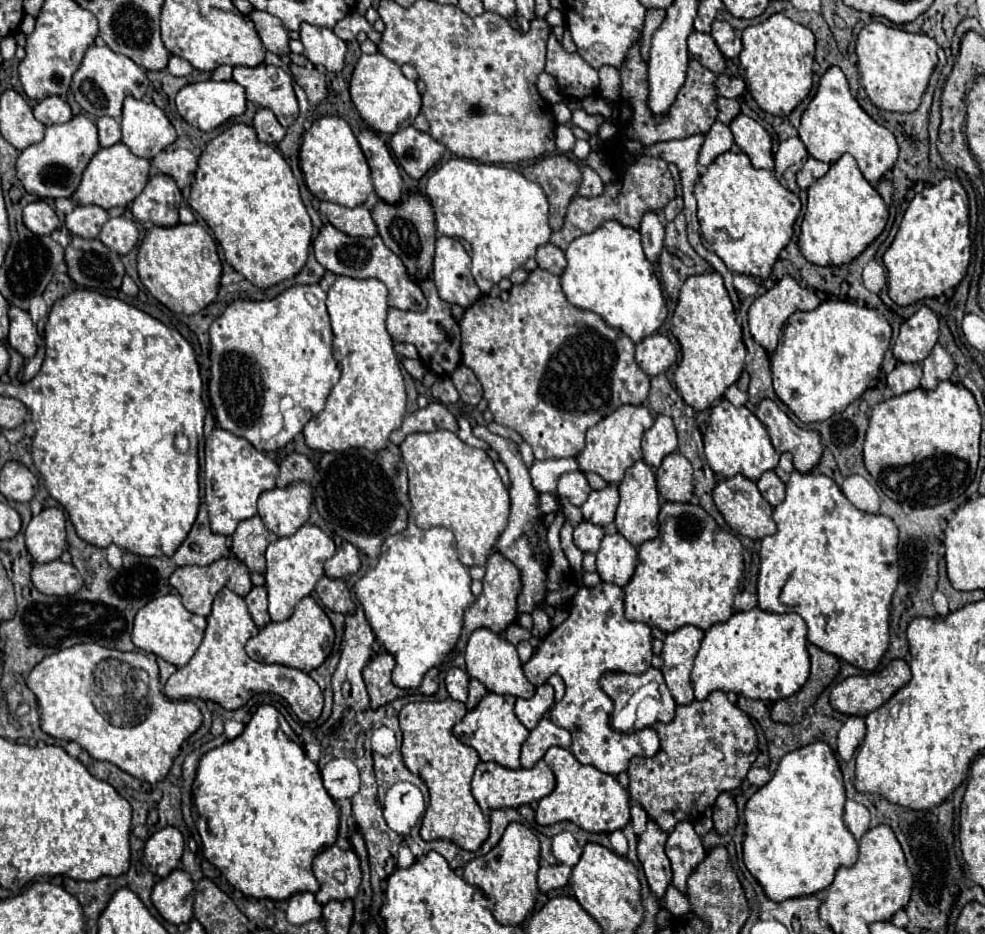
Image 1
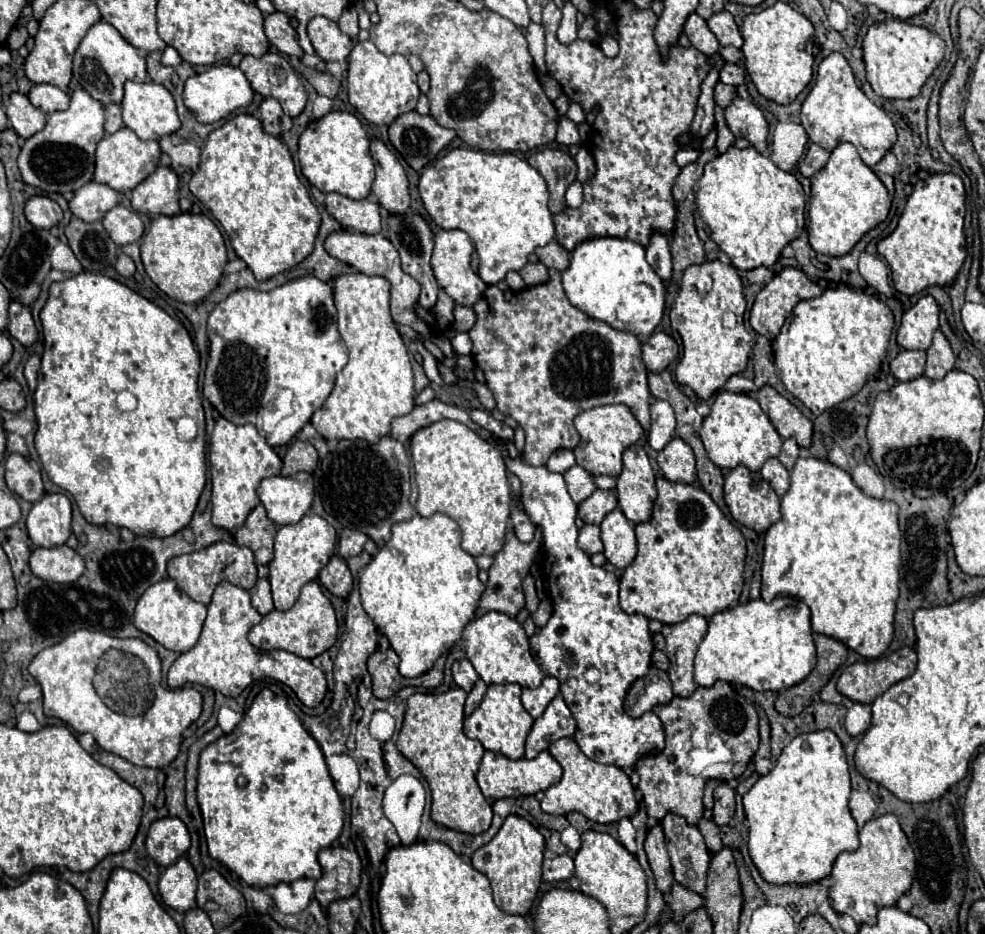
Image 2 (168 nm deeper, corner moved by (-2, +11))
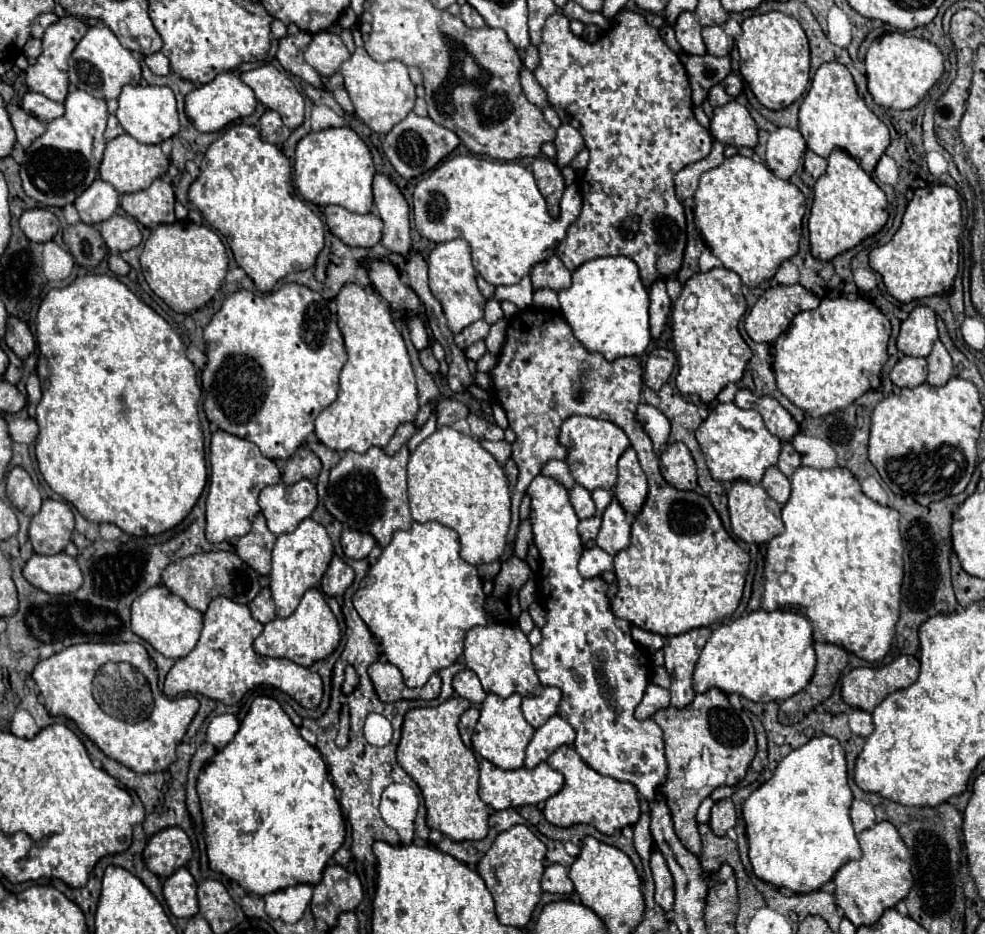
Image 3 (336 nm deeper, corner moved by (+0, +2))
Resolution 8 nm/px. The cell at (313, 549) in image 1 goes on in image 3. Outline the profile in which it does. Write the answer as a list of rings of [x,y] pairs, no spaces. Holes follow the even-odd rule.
[[[306,518],[290,534],[280,534],[272,550],[272,570],[270,570],[270,590],[276,602],[276,616],[288,618],[300,604],[302,594],[308,588],[320,584],[330,560],[332,560],[332,542],[326,528],[312,518]]]

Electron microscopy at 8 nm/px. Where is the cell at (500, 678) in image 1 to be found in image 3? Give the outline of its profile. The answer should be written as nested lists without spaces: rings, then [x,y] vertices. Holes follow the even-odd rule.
[[[492,622],[488,626],[476,626],[466,632],[464,640],[464,660],[466,666],[476,672],[486,694],[498,694],[500,698],[508,698],[518,692],[520,696],[538,696],[542,692],[542,684],[534,672],[530,660],[530,642],[522,634],[520,628]]]

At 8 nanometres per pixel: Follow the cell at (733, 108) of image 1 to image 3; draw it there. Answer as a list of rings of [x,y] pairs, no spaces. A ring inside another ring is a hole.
[[[718,84],[718,86],[714,86],[712,90],[710,90],[710,94],[708,94],[708,102],[714,106],[714,108],[718,108],[718,106],[724,106],[724,104],[728,104],[732,98],[724,92],[724,88]]]

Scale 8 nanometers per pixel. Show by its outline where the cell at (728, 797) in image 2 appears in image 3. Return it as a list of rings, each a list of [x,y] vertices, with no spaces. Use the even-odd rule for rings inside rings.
[[[732,798],[718,800],[718,802],[712,806],[710,828],[714,830],[714,834],[726,836],[726,832],[728,832],[730,828],[734,828],[734,826],[736,826],[736,810],[734,810]]]

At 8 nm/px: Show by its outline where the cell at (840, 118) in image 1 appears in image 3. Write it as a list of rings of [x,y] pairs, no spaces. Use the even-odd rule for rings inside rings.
[[[828,62],[816,70],[812,86],[800,106],[800,132],[808,148],[818,156],[828,158],[834,148],[846,150],[868,174],[890,144],[886,124],[858,96],[852,74],[840,62]]]

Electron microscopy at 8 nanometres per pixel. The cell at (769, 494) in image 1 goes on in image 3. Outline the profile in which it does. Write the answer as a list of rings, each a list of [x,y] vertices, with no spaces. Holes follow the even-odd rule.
[[[770,466],[764,472],[760,484],[770,494],[770,498],[774,498],[778,504],[784,504],[790,498],[790,480],[778,470],[778,466]]]

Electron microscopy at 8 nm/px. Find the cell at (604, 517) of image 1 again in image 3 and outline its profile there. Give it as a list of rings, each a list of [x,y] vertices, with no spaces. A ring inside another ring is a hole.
[[[596,512],[594,516],[590,516],[586,520],[580,520],[578,532],[582,536],[582,542],[588,542],[588,540],[594,540],[596,538],[598,528],[600,528],[600,520],[602,520],[602,514],[600,512]]]

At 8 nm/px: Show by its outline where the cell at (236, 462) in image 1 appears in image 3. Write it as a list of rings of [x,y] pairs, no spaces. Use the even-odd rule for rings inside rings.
[[[216,430],[210,444],[209,482],[205,536],[214,544],[240,538],[250,532],[252,520],[260,512],[256,504],[258,494],[262,488],[280,482],[280,470],[270,458],[262,456],[254,442]]]

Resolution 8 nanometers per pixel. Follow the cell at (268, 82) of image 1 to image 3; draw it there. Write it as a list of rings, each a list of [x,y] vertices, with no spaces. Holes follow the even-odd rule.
[[[264,64],[260,68],[242,72],[240,78],[254,90],[256,98],[266,108],[280,112],[282,122],[290,130],[304,122],[304,98],[284,72],[272,64]]]

